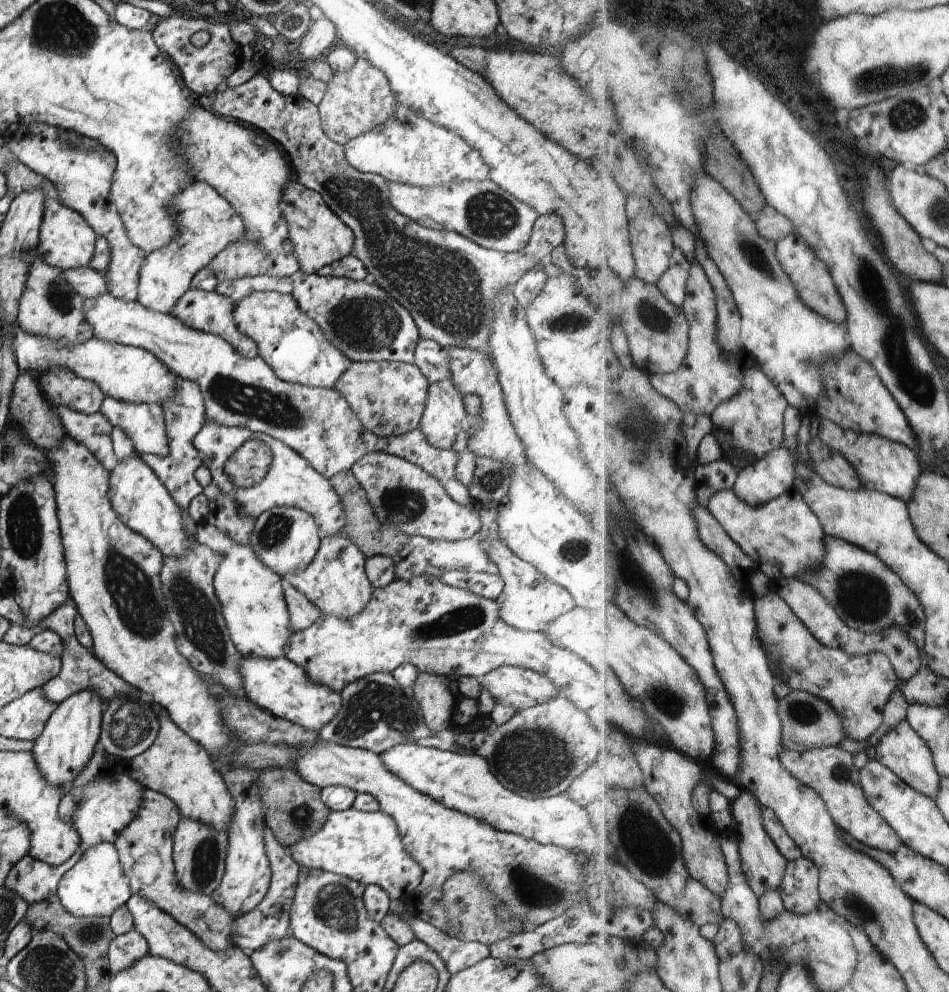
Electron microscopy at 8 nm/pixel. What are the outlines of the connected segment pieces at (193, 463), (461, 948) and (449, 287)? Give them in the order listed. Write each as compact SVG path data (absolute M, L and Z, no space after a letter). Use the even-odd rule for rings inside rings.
M177 377L177 393L171 401L162 404L165 416L165 427L168 437L169 453L165 457L141 455L142 460L152 468L156 476L165 484L174 502L183 513L183 523L192 533L196 526L190 516L189 506L193 498L203 492L203 486L196 480L195 472L203 464L199 452L194 448L193 440L205 423L205 404L202 391L195 382Z
M391 902L390 911L396 911L411 920L415 938L421 940L439 954L451 976L468 968L468 966L476 964L478 961L483 961L490 957L489 948L482 943L461 941L447 935L438 927L424 920L416 920L412 914L408 914L408 908L404 906L404 902Z
M260 69L248 82L241 84L237 87L228 87L224 92L217 92L216 100L213 104L214 114L230 119L236 123L244 122L244 124L250 124L250 126L256 126L260 132L263 132L267 135L272 141L276 142L286 154L290 160L291 165L293 166L295 172L294 176L296 180L300 181L302 186L312 189L313 191L321 194L321 197L324 199L324 202L330 207L332 212L335 212L338 215L338 218L344 222L346 226L350 227L350 230L354 233L355 236L355 246L354 254L364 263L364 266L368 272L370 272L370 279L376 281L378 285L381 286L396 302L399 302L408 312L412 315L416 326L418 327L420 336L422 339L432 339L438 342L440 346L449 347L449 346L463 346L470 347L483 353L487 354L487 357L491 356L489 352L489 330L491 329L491 320L493 319L493 310L496 306L497 294L506 287L512 287L529 272L530 269L533 269L536 265L542 263L546 258L550 257L551 252L558 246L563 244L565 239L565 228L563 226L563 220L557 214L550 213L549 215L539 215L536 219L535 225L532 229L531 237L528 239L528 244L519 251L512 251L510 253L498 252L494 249L487 249L479 244L473 243L472 240L458 234L454 231L439 231L434 229L426 228L421 224L418 224L416 221L413 221L407 216L401 215L399 212L396 212L389 205L389 190L387 185L387 180L380 175L374 173L363 173L357 171L345 157L345 145L338 144L334 142L331 138L328 138L328 135L323 131L321 125L321 118L319 115L318 105L315 105L312 101L306 100L304 97L298 96L282 96L279 92L276 92L268 76L265 73L264 69Z

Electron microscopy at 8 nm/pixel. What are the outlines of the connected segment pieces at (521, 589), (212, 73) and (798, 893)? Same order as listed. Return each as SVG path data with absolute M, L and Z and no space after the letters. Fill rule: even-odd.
M493 521L478 532L478 546L486 552L490 560L497 564L500 578L504 586L500 596L496 598L500 618L511 627L520 630L546 630L546 626L568 613L575 607L575 598L569 590L545 577L535 566L518 558L498 537L497 524Z
M170 15L160 17L151 33L162 54L169 58L176 70L180 70L180 76L184 80L182 86L188 86L196 94L216 90L222 82L227 82L227 78L232 76L242 61L242 46L232 39L226 22L218 23L204 17L190 19ZM198 31L208 31L211 34L210 40L203 47L194 46L191 41L192 35Z
M804 856L790 861L787 876L779 888L788 909L805 915L820 908L823 901L821 872L821 866L813 858Z

